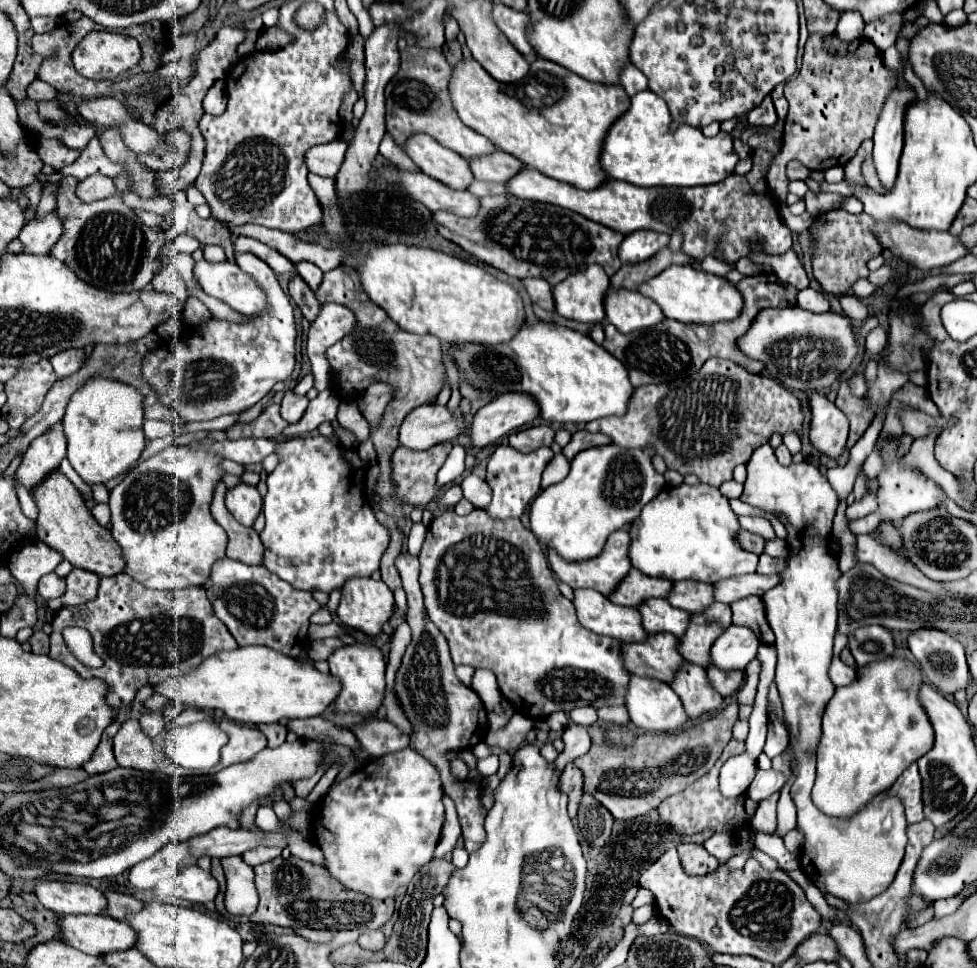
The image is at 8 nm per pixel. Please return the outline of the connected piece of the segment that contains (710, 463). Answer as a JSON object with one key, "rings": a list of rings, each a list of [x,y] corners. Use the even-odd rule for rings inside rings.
{"rings":[[[708,359],[698,373],[688,375],[688,383],[660,383],[638,387],[628,403],[628,413],[624,417],[604,417],[600,421],[592,421],[586,425],[586,431],[600,431],[612,437],[612,441],[624,449],[654,447],[654,451],[666,461],[668,469],[674,469],[680,475],[694,473],[702,483],[720,487],[724,481],[732,479],[736,465],[746,463],[756,447],[770,441],[772,433],[800,433],[802,423],[802,405],[798,397],[784,385],[768,375],[748,373],[734,361]]]}

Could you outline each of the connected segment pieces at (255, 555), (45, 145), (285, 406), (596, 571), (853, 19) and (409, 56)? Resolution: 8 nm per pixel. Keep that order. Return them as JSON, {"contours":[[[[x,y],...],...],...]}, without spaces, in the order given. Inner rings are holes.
{"contours":[[[[220,483],[216,487],[214,493],[214,501],[212,501],[212,517],[216,519],[216,523],[226,531],[228,535],[228,549],[226,549],[226,557],[242,561],[246,565],[262,565],[264,559],[264,545],[258,537],[258,533],[252,527],[244,527],[240,525],[226,509],[224,505],[224,493],[226,487],[224,483]]],[[[40,139],[38,141],[38,149],[40,153],[40,159],[48,165],[52,165],[54,169],[62,169],[64,165],[70,165],[78,159],[80,151],[74,151],[74,149],[68,149],[66,145],[62,145],[60,141],[56,139]]],[[[288,391],[282,399],[282,417],[288,421],[288,423],[296,423],[302,419],[304,411],[308,407],[308,399],[306,397],[300,397],[300,395],[294,395],[292,391]]],[[[620,529],[616,533],[612,533],[612,537],[608,537],[608,545],[604,547],[604,553],[600,553],[600,557],[594,557],[592,561],[584,561],[584,563],[568,563],[562,557],[556,557],[556,553],[552,553],[552,549],[548,551],[548,561],[550,561],[550,569],[556,573],[556,577],[560,581],[564,581],[566,585],[570,585],[572,589],[594,589],[598,593],[602,593],[604,597],[610,597],[612,591],[622,583],[622,579],[628,575],[632,563],[628,557],[628,547],[630,547],[630,533],[626,529]]],[[[844,11],[840,21],[838,21],[838,29],[836,29],[836,35],[842,39],[842,41],[854,41],[854,39],[860,39],[862,37],[862,31],[864,31],[864,19],[858,11]]],[[[406,47],[400,53],[402,53],[402,67],[396,73],[396,77],[386,85],[386,127],[394,143],[402,147],[410,135],[428,133],[440,145],[456,151],[468,161],[474,157],[494,153],[496,147],[486,137],[468,129],[460,121],[456,109],[452,107],[450,93],[448,93],[452,67],[448,65],[442,51],[438,49],[424,51],[416,47]]]]}

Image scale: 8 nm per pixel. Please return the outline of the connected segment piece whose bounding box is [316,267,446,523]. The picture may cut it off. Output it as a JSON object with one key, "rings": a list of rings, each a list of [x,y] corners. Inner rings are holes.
{"rings":[[[336,267],[328,273],[324,273],[324,279],[316,291],[316,299],[320,303],[340,303],[350,307],[358,315],[358,325],[354,331],[332,345],[326,355],[330,361],[330,373],[332,373],[332,391],[338,393],[340,399],[352,399],[358,397],[366,387],[370,387],[374,381],[386,381],[396,387],[394,399],[388,405],[382,423],[378,431],[372,433],[374,447],[378,451],[378,463],[380,463],[380,483],[378,483],[378,497],[384,501],[384,511],[388,517],[392,517],[396,523],[404,517],[404,509],[400,503],[394,503],[394,483],[390,477],[390,457],[394,449],[398,447],[398,427],[400,421],[408,415],[408,411],[416,409],[418,405],[428,403],[440,393],[440,387],[446,379],[444,375],[444,363],[442,363],[442,351],[440,341],[436,337],[424,337],[416,333],[408,333],[396,325],[384,309],[380,309],[376,303],[370,301],[370,297],[362,291],[360,277],[356,269],[352,267]]]}

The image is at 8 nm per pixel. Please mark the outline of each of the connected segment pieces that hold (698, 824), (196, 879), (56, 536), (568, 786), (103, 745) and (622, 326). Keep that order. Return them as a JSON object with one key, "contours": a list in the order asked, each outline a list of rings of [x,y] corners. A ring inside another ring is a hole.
{"contours":[[[[728,747],[724,749],[722,757],[716,761],[714,769],[708,775],[704,775],[698,781],[694,781],[694,785],[688,785],[688,789],[684,789],[684,793],[678,793],[676,797],[668,797],[668,801],[664,801],[658,807],[662,821],[668,823],[670,827],[674,827],[678,833],[684,833],[684,835],[698,833],[698,831],[702,831],[706,827],[712,827],[714,831],[732,833],[734,829],[728,829],[726,821],[730,817],[736,817],[736,815],[752,813],[756,809],[756,803],[746,799],[746,797],[740,797],[736,801],[726,801],[726,797],[720,797],[720,791],[718,791],[718,771],[720,771],[720,767],[724,765],[726,759],[728,759]]],[[[188,867],[178,873],[180,887],[184,893],[174,893],[174,897],[194,901],[194,903],[208,903],[214,901],[218,895],[218,881],[200,867]]],[[[52,473],[48,481],[40,483],[40,489],[32,493],[36,505],[38,505],[38,521],[36,521],[36,537],[50,545],[52,549],[60,551],[66,561],[70,561],[74,567],[92,571],[100,577],[112,577],[124,571],[124,559],[120,553],[120,545],[114,541],[112,533],[98,525],[80,495],[80,491],[60,473]]],[[[568,763],[560,775],[560,791],[564,791],[570,797],[568,813],[574,819],[576,811],[578,811],[580,797],[582,797],[582,771],[574,763]]],[[[112,723],[106,731],[104,731],[104,737],[100,741],[100,745],[96,747],[92,759],[84,765],[84,769],[90,773],[90,775],[98,775],[98,773],[106,773],[106,771],[112,771],[118,767],[116,759],[114,759],[114,753],[112,753],[112,739],[116,735],[116,731],[120,729],[120,723]]],[[[610,289],[604,307],[608,321],[624,335],[664,321],[664,313],[656,303],[628,289]]]]}

